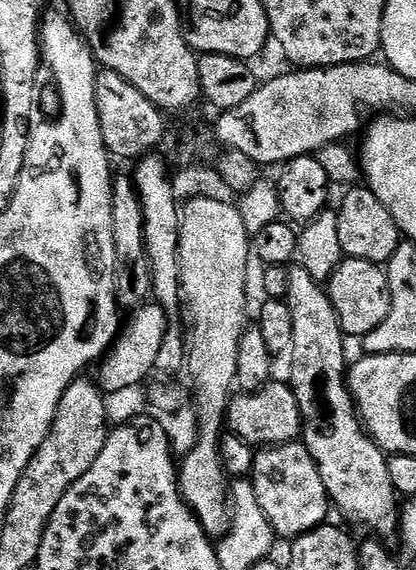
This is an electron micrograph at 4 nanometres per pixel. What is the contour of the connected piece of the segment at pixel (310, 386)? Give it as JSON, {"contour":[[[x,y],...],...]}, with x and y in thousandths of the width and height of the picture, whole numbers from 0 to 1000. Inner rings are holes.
{"contour":[[[721,463],[692,472],[692,516],[688,533],[707,567],[707,595],[695,616],[700,663],[695,675],[719,705],[726,735],[726,770],[733,786],[760,811],[779,856],[798,886],[849,919],[882,926],[887,935],[921,947],[957,939],[962,928],[959,868],[945,849],[947,833],[935,825],[933,802],[894,770],[858,726],[849,693],[837,675],[837,637],[829,639],[829,588],[813,565],[810,547],[784,507]]]}

